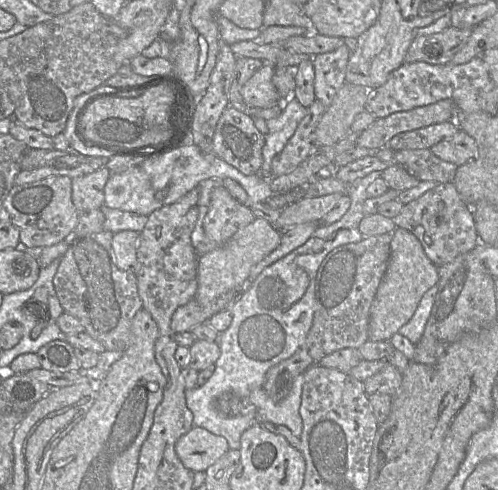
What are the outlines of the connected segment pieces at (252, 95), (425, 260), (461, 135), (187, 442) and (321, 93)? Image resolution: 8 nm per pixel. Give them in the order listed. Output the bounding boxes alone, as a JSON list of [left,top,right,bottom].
[[242,63,283,108],[368,228,439,341],[430,130,477,166],[175,426,229,472],[312,42,351,108]]

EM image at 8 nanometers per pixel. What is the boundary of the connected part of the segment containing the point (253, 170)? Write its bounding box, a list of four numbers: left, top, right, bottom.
[213,106,263,175]

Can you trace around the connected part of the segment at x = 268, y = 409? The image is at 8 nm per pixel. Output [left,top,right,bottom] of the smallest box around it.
[249,376,304,438]

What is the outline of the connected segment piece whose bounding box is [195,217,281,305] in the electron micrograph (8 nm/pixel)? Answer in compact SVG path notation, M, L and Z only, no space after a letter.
M256 217L253 222L239 229L227 242L208 253L200 255L198 258L198 289L195 299L201 305L206 305L226 293L241 293L247 285L252 267L274 251L279 246L280 241L281 232L267 220Z

